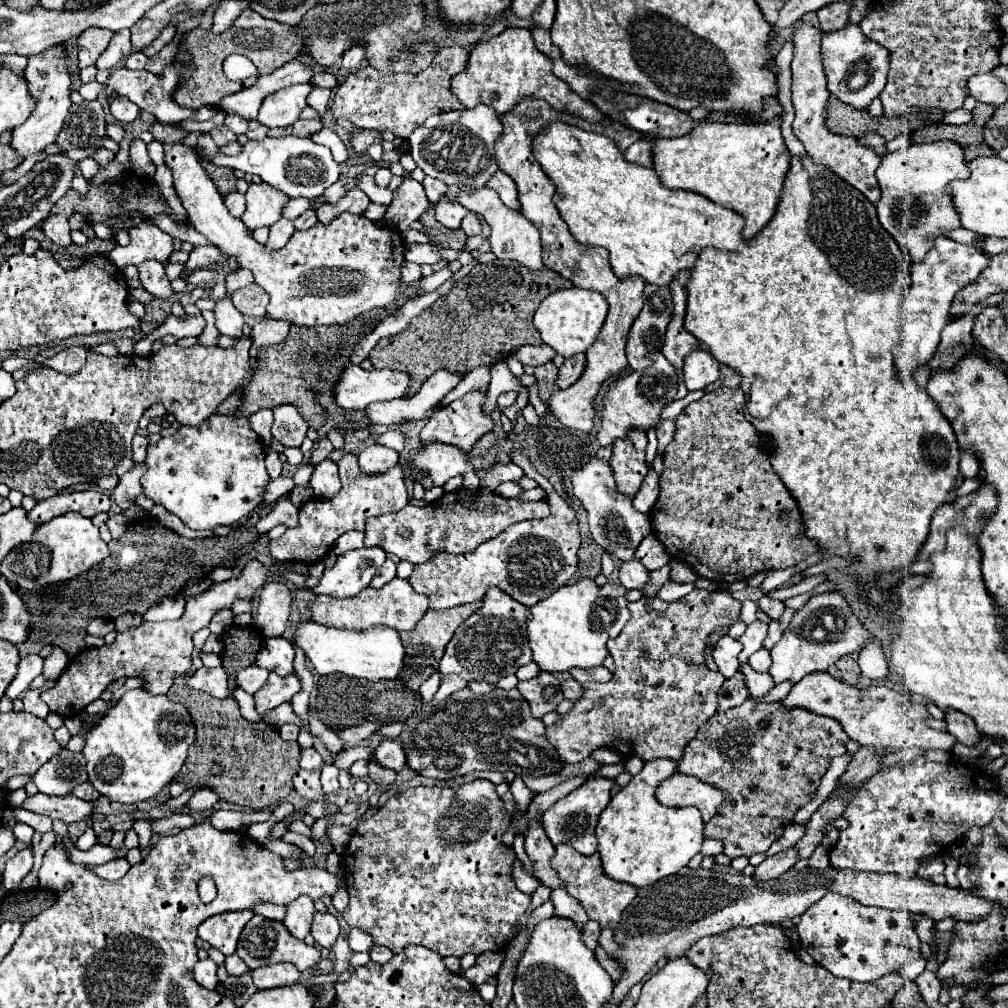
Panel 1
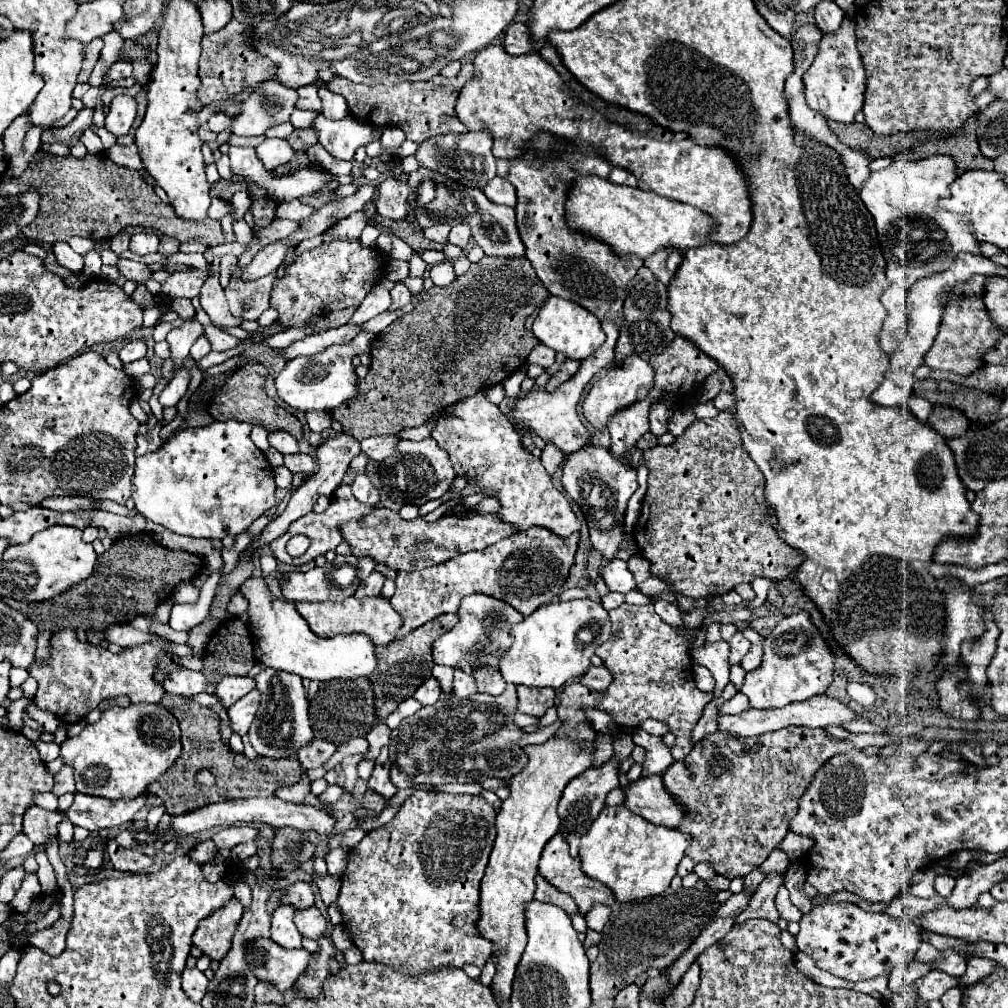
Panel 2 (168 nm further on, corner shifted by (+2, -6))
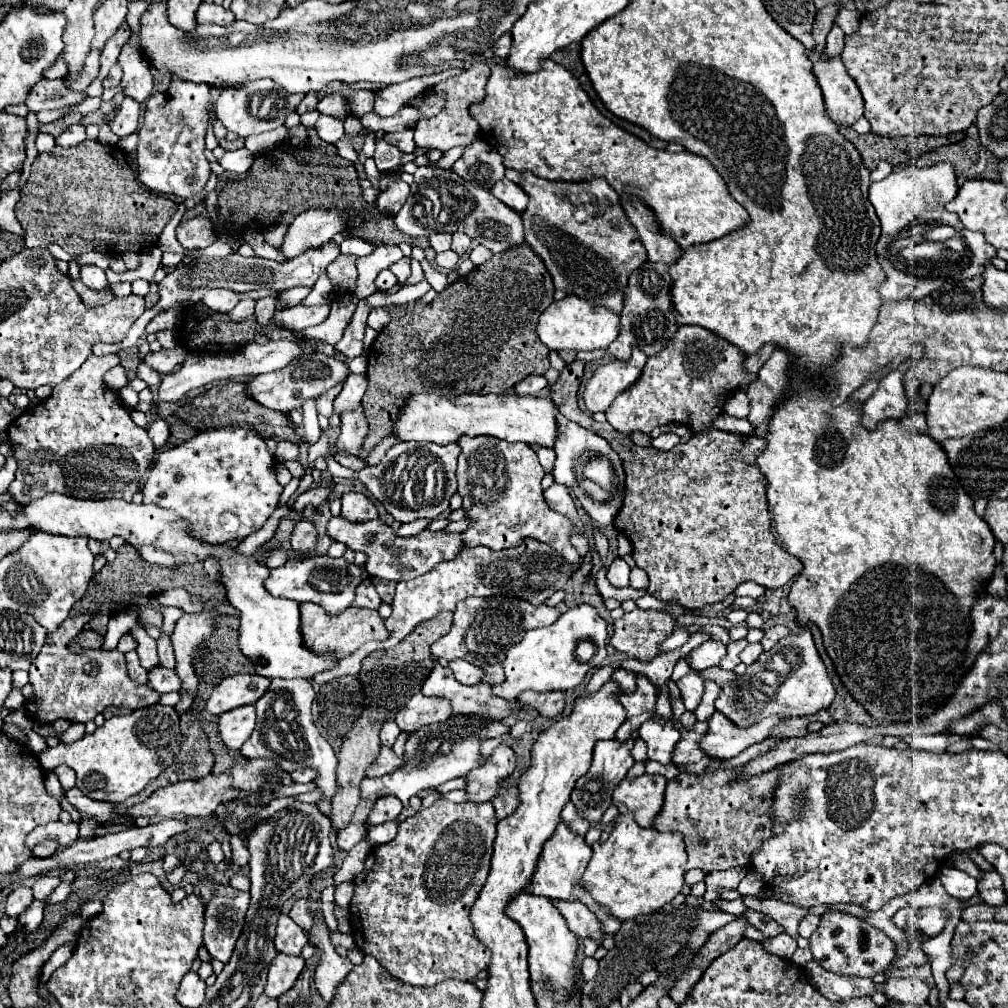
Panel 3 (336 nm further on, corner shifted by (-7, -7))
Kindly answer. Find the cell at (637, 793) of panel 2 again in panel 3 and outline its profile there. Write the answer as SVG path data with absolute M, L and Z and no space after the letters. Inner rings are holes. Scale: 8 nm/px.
M642 774L634 780L624 778L618 784L618 790L614 790L614 804L620 814L632 814L640 826L652 828L664 806L666 782L668 780L660 774Z

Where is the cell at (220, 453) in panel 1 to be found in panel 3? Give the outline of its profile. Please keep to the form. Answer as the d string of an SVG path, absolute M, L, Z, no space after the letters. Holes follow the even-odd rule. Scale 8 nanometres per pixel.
M222 426L160 452L142 494L146 504L152 502L184 518L190 524L190 536L220 544L258 532L276 510L282 490L276 480L276 460L266 450L264 438L250 428Z

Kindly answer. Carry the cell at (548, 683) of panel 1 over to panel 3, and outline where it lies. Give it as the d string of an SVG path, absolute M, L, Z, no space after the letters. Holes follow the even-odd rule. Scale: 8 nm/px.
M522 692L518 696L518 700L526 706L532 706L534 710L538 710L540 716L544 718L558 718L564 712L564 692L546 692L546 694L538 694L538 692Z

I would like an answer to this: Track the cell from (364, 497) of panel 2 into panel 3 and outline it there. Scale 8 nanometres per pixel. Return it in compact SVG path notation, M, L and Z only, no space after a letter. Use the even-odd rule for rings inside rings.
M346 492L342 496L342 516L350 522L364 522L378 518L378 510L372 498L362 492Z

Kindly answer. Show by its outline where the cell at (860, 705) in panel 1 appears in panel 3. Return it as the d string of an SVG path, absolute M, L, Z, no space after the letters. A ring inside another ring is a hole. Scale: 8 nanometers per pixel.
M714 712L714 716L708 720L708 734L702 738L702 748L708 756L718 756L722 760L738 756L742 750L746 750L752 744L762 742L768 738L774 726L784 722L782 716L770 716L764 718L748 728L740 728L734 722L730 722L724 714Z

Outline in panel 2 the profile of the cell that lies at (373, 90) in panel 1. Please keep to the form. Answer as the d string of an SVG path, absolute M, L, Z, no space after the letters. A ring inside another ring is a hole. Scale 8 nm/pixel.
M465 63L459 71L457 77L447 79L443 75L435 75L427 81L417 81L417 83L399 83L399 85L363 85L363 83L353 83L345 77L335 75L327 87L333 93L339 93L347 99L349 113L369 125L381 125L381 127L395 127L401 125L407 139L413 143L423 143L431 137L439 137L445 133L465 133L467 127L457 119L455 113L455 103L461 87L473 77L473 63Z

